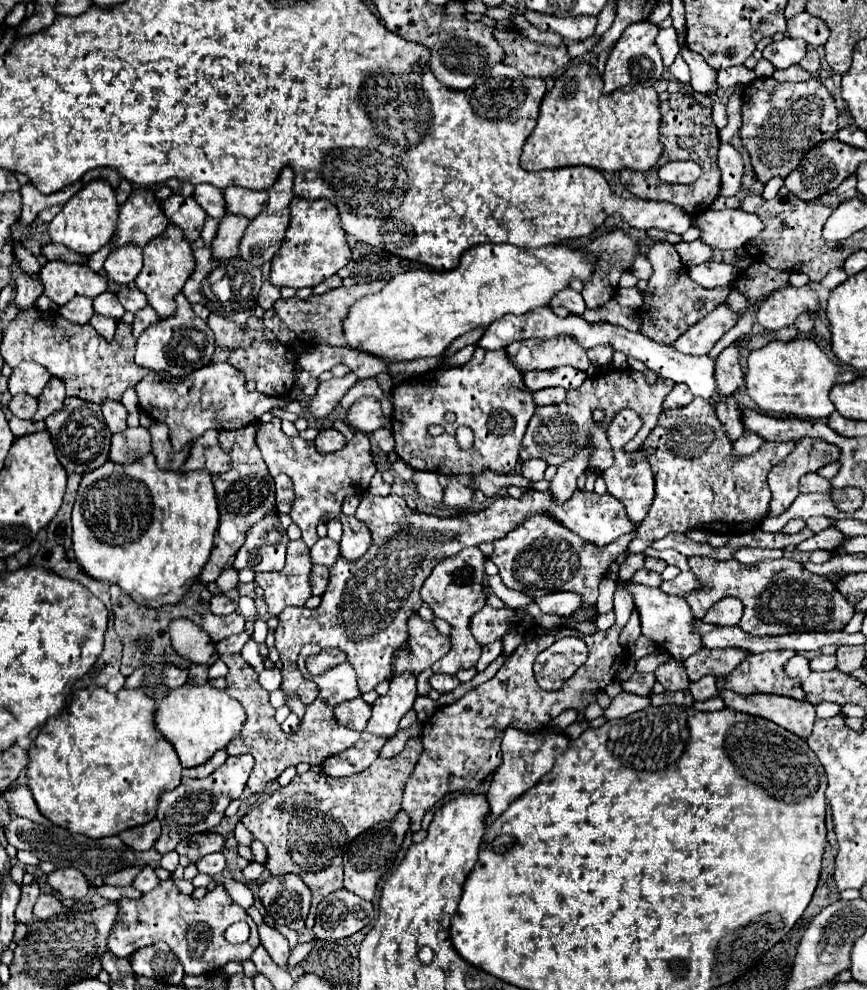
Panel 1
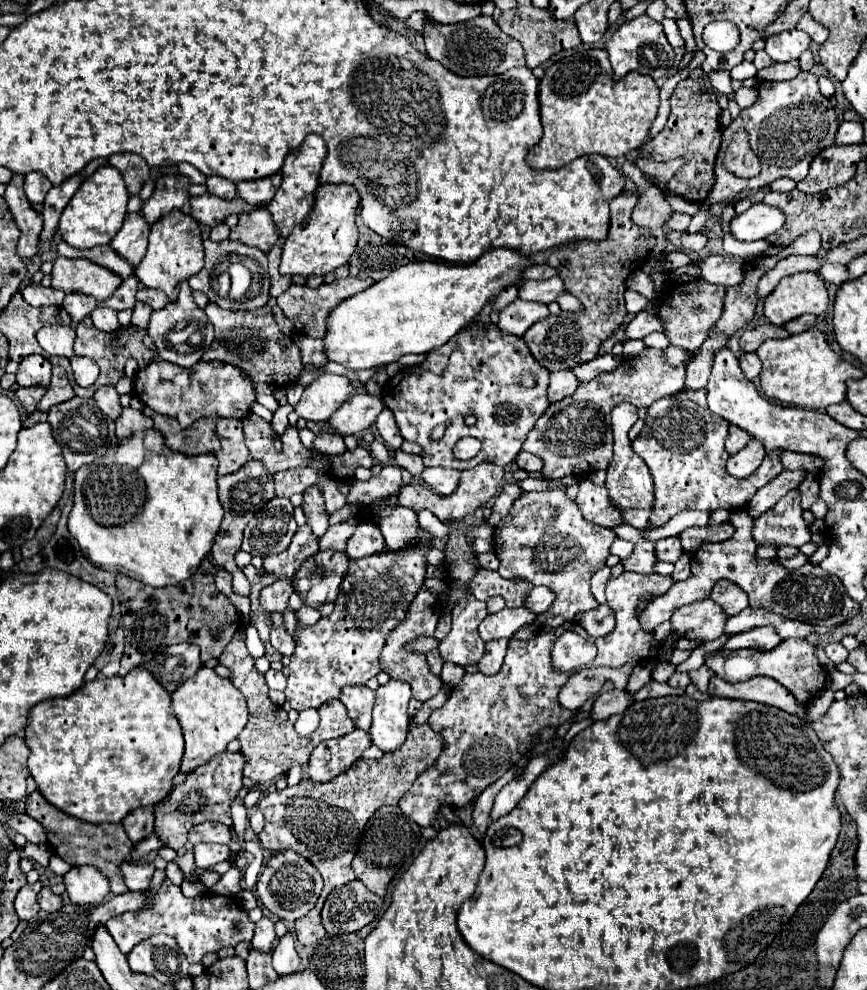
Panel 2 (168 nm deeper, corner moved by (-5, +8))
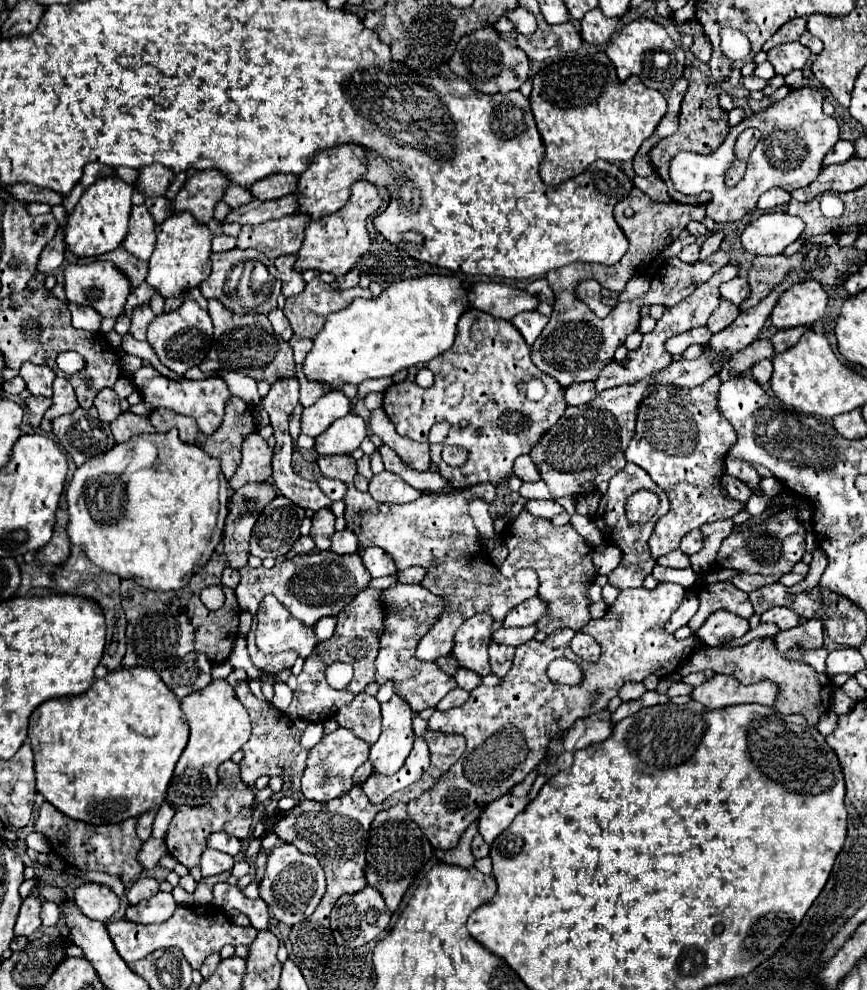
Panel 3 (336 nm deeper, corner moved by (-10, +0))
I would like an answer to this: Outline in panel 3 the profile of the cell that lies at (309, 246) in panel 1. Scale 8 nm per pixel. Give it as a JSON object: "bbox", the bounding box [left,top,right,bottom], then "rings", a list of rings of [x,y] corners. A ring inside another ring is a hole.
{"bbox":[293,180,381,276],"rings":[[[361,180],[355,182],[351,186],[351,196],[341,210],[337,210],[331,216],[325,216],[323,220],[309,222],[309,226],[305,228],[303,246],[297,254],[297,262],[295,262],[293,270],[295,272],[319,270],[319,272],[331,272],[335,276],[347,274],[355,266],[355,262],[369,250],[371,240],[367,236],[365,220],[369,216],[373,216],[379,206],[381,206],[379,188],[375,188],[369,182],[361,182]]]}

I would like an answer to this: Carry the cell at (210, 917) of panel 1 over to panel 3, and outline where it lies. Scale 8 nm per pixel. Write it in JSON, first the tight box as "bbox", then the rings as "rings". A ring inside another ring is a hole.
{"bbox":[107,904,257,970],"rings":[[[209,904],[209,906],[177,906],[175,914],[167,922],[151,924],[151,926],[133,924],[127,920],[115,920],[115,922],[107,922],[107,930],[109,930],[109,936],[111,936],[119,956],[127,964],[133,964],[133,962],[145,958],[147,954],[151,954],[157,948],[177,946],[179,950],[183,950],[183,954],[193,970],[199,970],[203,966],[205,958],[211,956],[213,952],[219,952],[223,946],[227,946],[227,944],[249,946],[257,936],[257,930],[253,926],[241,928],[241,926],[233,924],[225,916],[225,912],[213,904]]]}

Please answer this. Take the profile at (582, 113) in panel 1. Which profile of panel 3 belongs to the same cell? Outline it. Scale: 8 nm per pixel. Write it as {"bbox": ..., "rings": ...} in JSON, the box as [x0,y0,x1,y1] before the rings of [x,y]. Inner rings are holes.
{"bbox":[531,52,667,186],"rings":[[[571,52],[533,64],[531,80],[531,110],[547,148],[539,164],[539,176],[549,186],[581,174],[599,158],[607,162],[633,160],[667,112],[663,94],[647,88],[637,76],[619,82],[615,66],[605,52],[585,56]]]}

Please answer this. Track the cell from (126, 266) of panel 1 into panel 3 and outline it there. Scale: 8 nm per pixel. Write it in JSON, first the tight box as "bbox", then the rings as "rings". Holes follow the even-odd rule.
{"bbox":[123,206,155,262],"rings":[[[133,206],[129,218],[129,232],[123,240],[123,248],[135,258],[147,262],[155,248],[155,222],[143,206]]]}

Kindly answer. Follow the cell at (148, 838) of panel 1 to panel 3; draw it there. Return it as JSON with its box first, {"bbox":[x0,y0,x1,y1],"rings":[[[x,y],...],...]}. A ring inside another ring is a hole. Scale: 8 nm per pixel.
{"bbox":[137,808,157,842],"rings":[[[153,808],[153,810],[149,810],[149,812],[145,812],[145,814],[139,816],[139,820],[137,820],[137,836],[139,836],[141,842],[145,842],[147,838],[151,838],[151,824],[153,824],[155,814],[157,814],[157,810]]]}

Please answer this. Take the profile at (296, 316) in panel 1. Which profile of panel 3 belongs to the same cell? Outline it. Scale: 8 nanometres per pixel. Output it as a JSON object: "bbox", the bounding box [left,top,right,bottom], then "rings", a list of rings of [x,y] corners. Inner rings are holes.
{"bbox":[285,278,371,340],"rings":[[[313,278],[305,290],[297,296],[287,298],[285,302],[285,316],[291,322],[291,328],[297,336],[313,340],[319,330],[325,326],[325,320],[331,312],[339,312],[349,306],[353,298],[371,298],[369,288],[347,288],[347,290],[333,290],[319,278]]]}

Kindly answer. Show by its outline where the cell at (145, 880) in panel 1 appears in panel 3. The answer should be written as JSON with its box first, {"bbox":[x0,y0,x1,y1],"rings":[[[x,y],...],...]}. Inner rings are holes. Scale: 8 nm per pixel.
{"bbox":[129,876,159,904],"rings":[[[143,876],[139,880],[135,880],[131,886],[129,886],[129,904],[137,904],[141,900],[147,900],[151,898],[155,892],[159,892],[159,882],[155,878],[149,878],[149,876]]]}

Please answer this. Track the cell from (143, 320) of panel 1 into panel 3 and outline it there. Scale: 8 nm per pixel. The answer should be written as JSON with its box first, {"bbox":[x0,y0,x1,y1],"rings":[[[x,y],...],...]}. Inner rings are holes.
{"bbox":[129,304,155,340],"rings":[[[143,304],[143,306],[135,308],[135,312],[131,316],[131,330],[129,330],[129,334],[135,340],[147,340],[147,328],[149,328],[153,318],[155,318],[155,312],[149,308],[149,304]]]}

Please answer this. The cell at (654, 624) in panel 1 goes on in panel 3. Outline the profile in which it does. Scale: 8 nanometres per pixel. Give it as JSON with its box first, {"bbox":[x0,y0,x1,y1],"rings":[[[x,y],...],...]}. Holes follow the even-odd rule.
{"bbox":[695,612,749,646],"rings":[[[713,612],[703,626],[695,632],[697,638],[701,638],[709,646],[719,646],[719,642],[727,642],[733,638],[741,638],[749,630],[749,622],[745,618],[739,618],[731,612]]]}

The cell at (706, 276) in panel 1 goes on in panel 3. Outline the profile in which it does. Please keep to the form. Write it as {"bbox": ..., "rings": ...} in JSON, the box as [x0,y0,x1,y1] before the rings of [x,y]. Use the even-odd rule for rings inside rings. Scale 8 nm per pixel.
{"bbox":[719,276,749,306],"rings":[[[735,276],[733,280],[723,282],[723,284],[719,286],[719,292],[721,292],[723,298],[727,298],[727,300],[731,300],[733,304],[739,306],[739,304],[749,296],[749,284],[747,284],[747,278]]]}

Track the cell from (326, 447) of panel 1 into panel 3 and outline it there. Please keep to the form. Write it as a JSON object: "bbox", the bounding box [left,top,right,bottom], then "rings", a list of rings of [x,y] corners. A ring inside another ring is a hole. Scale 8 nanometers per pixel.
{"bbox":[317,456,539,662],"rings":[[[319,456],[317,464],[325,476],[339,478],[347,484],[345,520],[347,528],[359,538],[359,550],[379,546],[393,556],[399,570],[415,564],[427,568],[427,576],[421,584],[443,598],[443,616],[439,618],[439,624],[435,624],[435,628],[431,628],[431,632],[427,632],[427,636],[419,642],[415,652],[417,660],[433,662],[441,656],[449,656],[455,630],[477,612],[489,612],[495,620],[503,620],[517,604],[537,596],[539,580],[535,570],[525,568],[521,574],[503,578],[499,568],[491,564],[485,546],[479,544],[479,536],[469,514],[469,504],[473,498],[481,498],[491,506],[497,498],[495,484],[483,482],[471,488],[453,488],[447,494],[423,494],[409,504],[379,504],[369,492],[359,492],[353,488],[357,470],[353,456]]]}

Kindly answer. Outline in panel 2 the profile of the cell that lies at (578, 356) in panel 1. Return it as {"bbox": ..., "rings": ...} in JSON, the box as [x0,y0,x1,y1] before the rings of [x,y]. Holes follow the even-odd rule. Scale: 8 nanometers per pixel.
{"bbox":[522,190,656,372],"rings":[[[624,190],[610,202],[610,234],[602,242],[576,240],[560,246],[548,258],[548,264],[556,268],[562,282],[566,282],[566,292],[582,302],[582,312],[570,314],[550,314],[546,320],[536,322],[522,336],[532,356],[550,372],[570,370],[576,364],[590,362],[598,356],[602,342],[612,336],[612,332],[622,324],[628,310],[624,308],[626,280],[632,270],[638,270],[656,244],[656,238],[648,228],[632,222],[632,210],[638,202],[638,190]]]}

